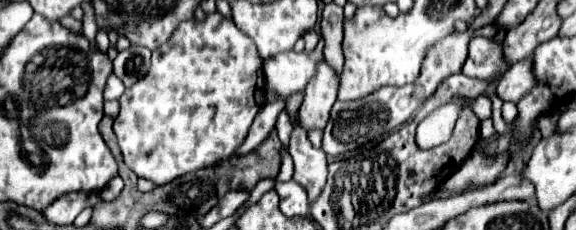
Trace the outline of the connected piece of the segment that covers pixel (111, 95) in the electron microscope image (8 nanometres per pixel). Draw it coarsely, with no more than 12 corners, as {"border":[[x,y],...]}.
{"border":[[115,74],[105,86],[105,100],[117,100],[125,92],[125,86]]}

